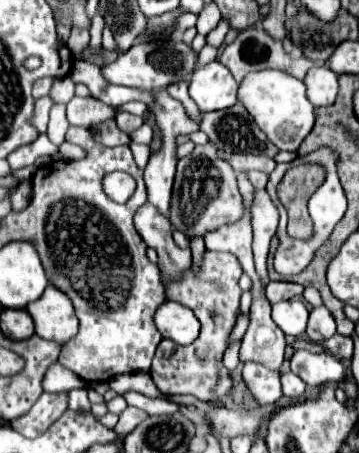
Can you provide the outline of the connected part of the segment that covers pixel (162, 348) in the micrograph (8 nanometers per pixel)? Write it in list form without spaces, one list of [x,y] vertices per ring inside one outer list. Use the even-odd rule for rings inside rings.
[[[206,249],[198,273],[194,273],[190,265],[184,271],[182,279],[166,283],[166,299],[190,307],[198,317],[202,329],[200,329],[200,337],[186,347],[174,345],[170,339],[160,341],[150,367],[150,375],[162,393],[194,395],[196,399],[208,403],[208,401],[216,401],[218,397],[230,391],[232,381],[228,377],[228,371],[224,371],[222,367],[222,355],[226,351],[228,335],[238,317],[238,303],[242,295],[242,289],[238,287],[240,275],[242,275],[242,267],[236,255]]]

